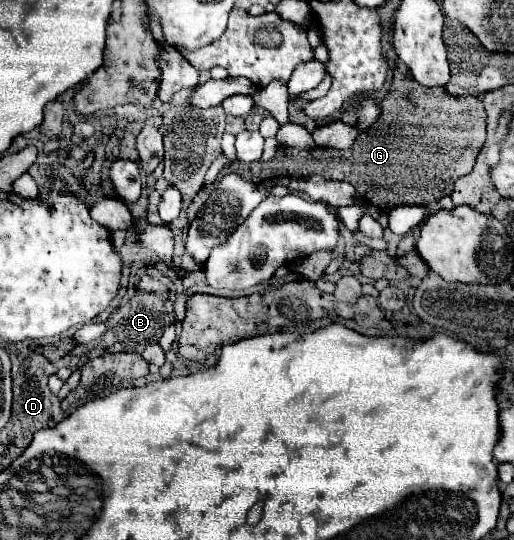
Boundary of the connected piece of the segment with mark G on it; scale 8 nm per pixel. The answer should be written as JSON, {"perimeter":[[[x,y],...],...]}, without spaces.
{"perimeter":[[[393,70],[393,82],[389,88],[389,94],[379,104],[381,114],[371,128],[365,128],[359,132],[355,144],[351,150],[329,150],[329,148],[315,148],[315,150],[297,150],[289,146],[279,146],[277,154],[269,162],[257,162],[257,164],[227,164],[221,170],[223,174],[235,172],[243,176],[247,182],[261,184],[263,180],[273,180],[279,176],[287,178],[307,178],[307,176],[323,176],[327,180],[345,180],[357,188],[357,192],[379,210],[391,210],[395,206],[429,206],[431,198],[449,196],[453,192],[453,182],[465,174],[469,174],[475,166],[475,160],[485,144],[485,108],[477,96],[465,96],[465,98],[453,98],[445,92],[445,88],[425,88],[419,86],[411,76],[401,74],[399,70]]]}

